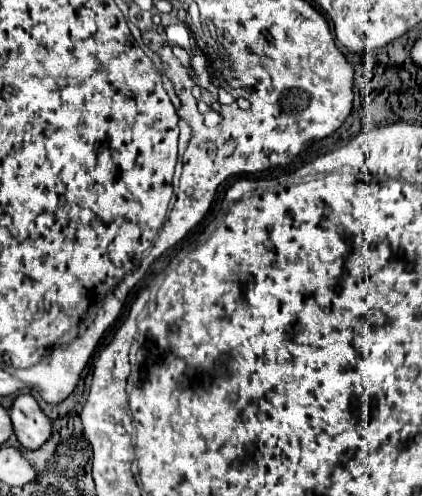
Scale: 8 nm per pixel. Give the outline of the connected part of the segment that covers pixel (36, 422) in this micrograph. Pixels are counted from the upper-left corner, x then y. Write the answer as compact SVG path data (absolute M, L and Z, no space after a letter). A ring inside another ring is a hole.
M19 394L9 408L9 416L13 434L25 450L37 450L51 434L51 420L41 412L31 394Z

